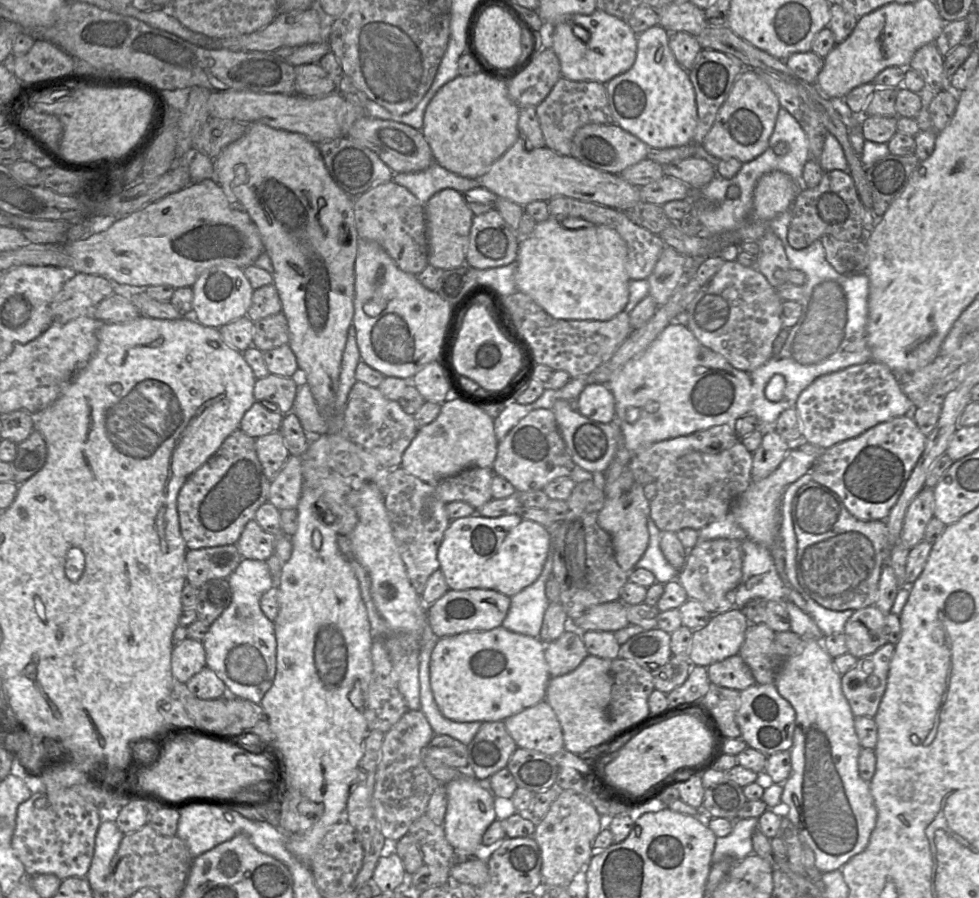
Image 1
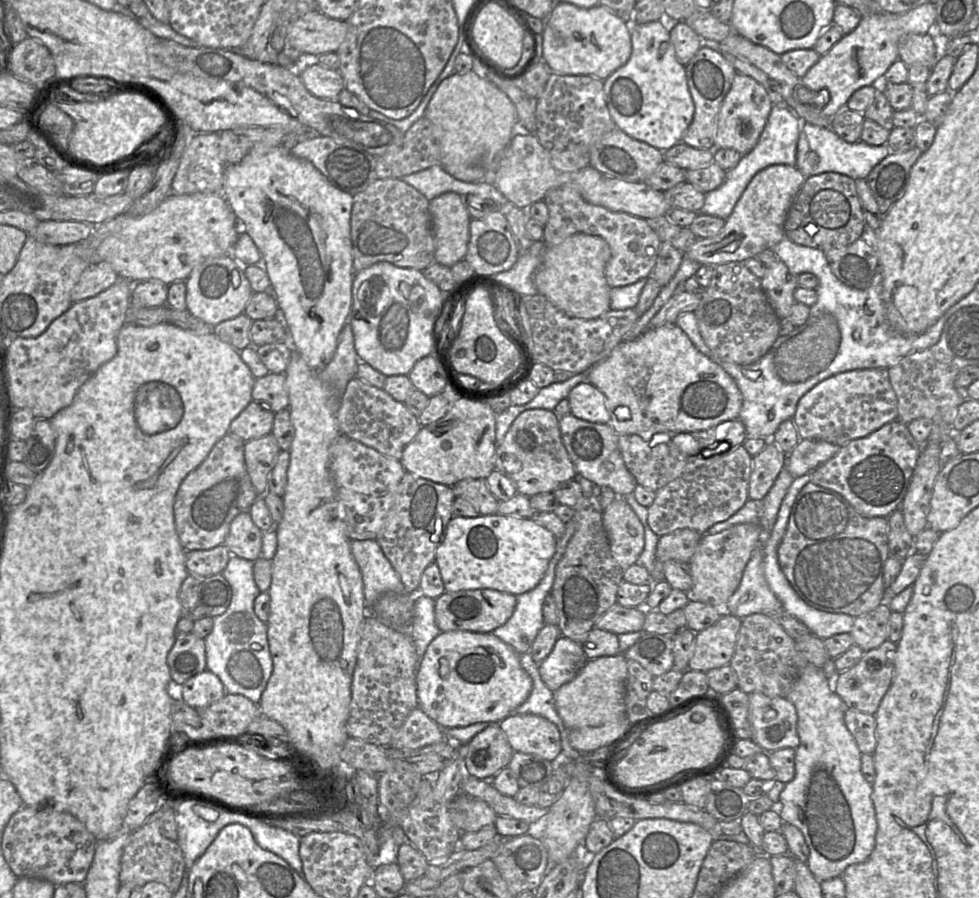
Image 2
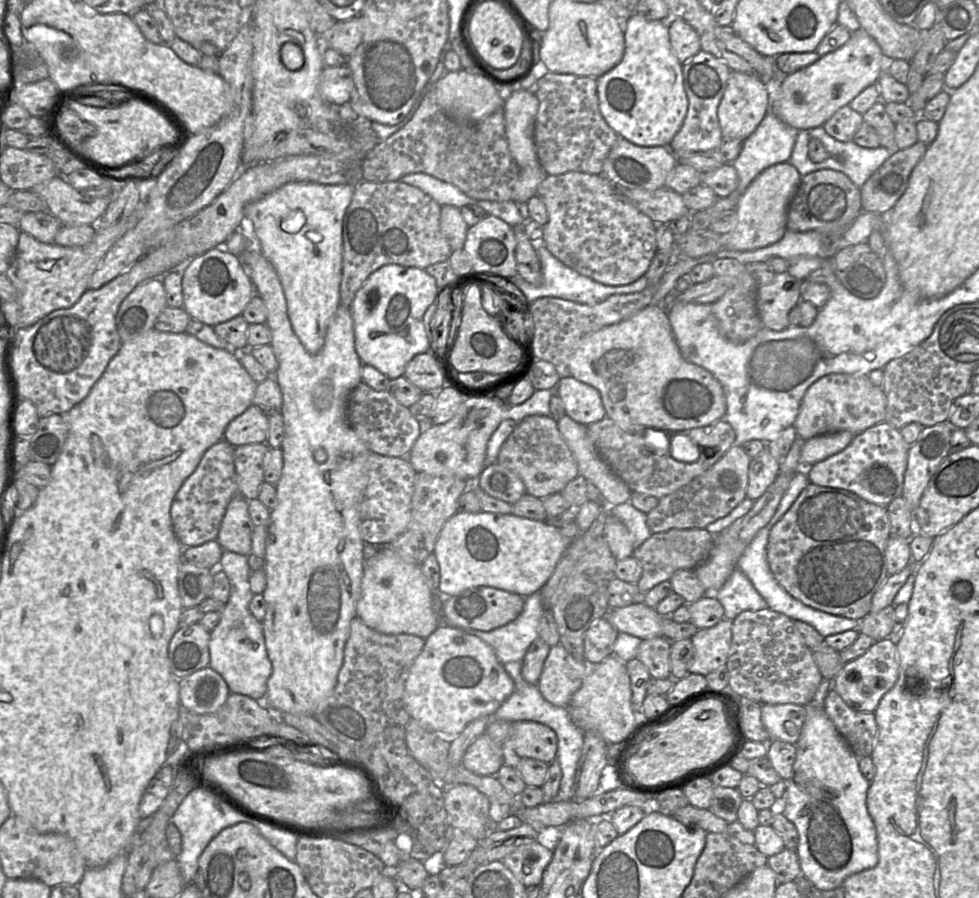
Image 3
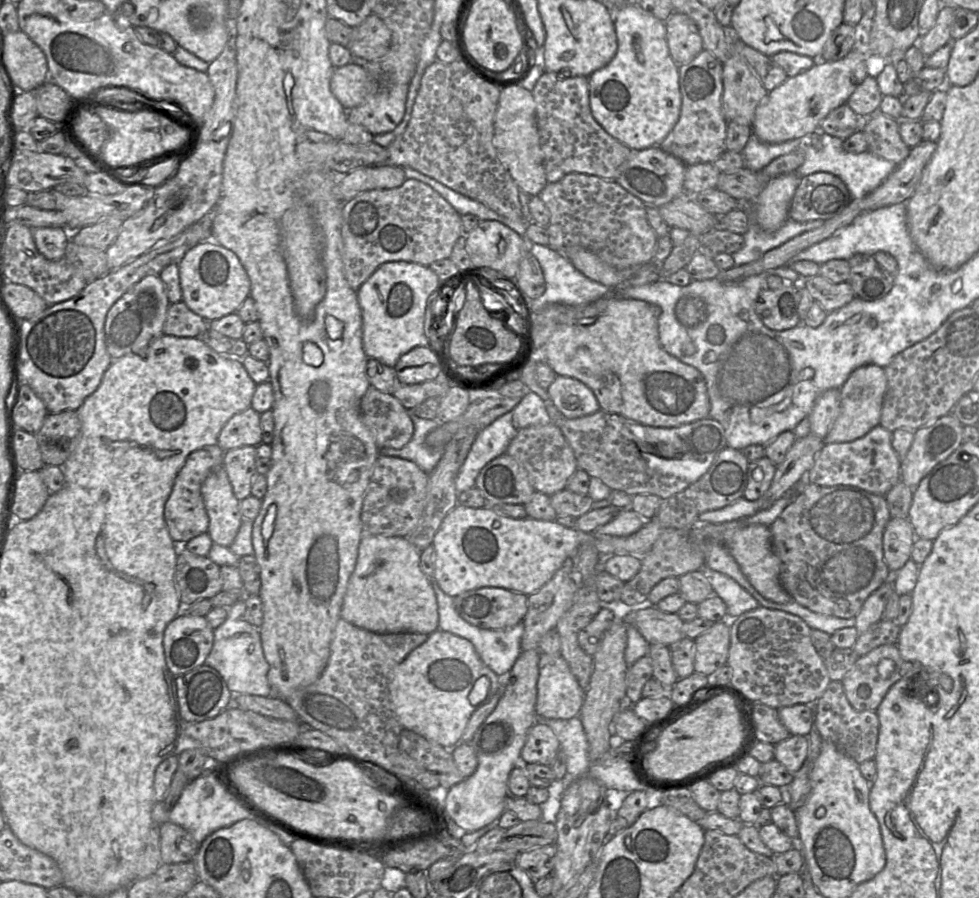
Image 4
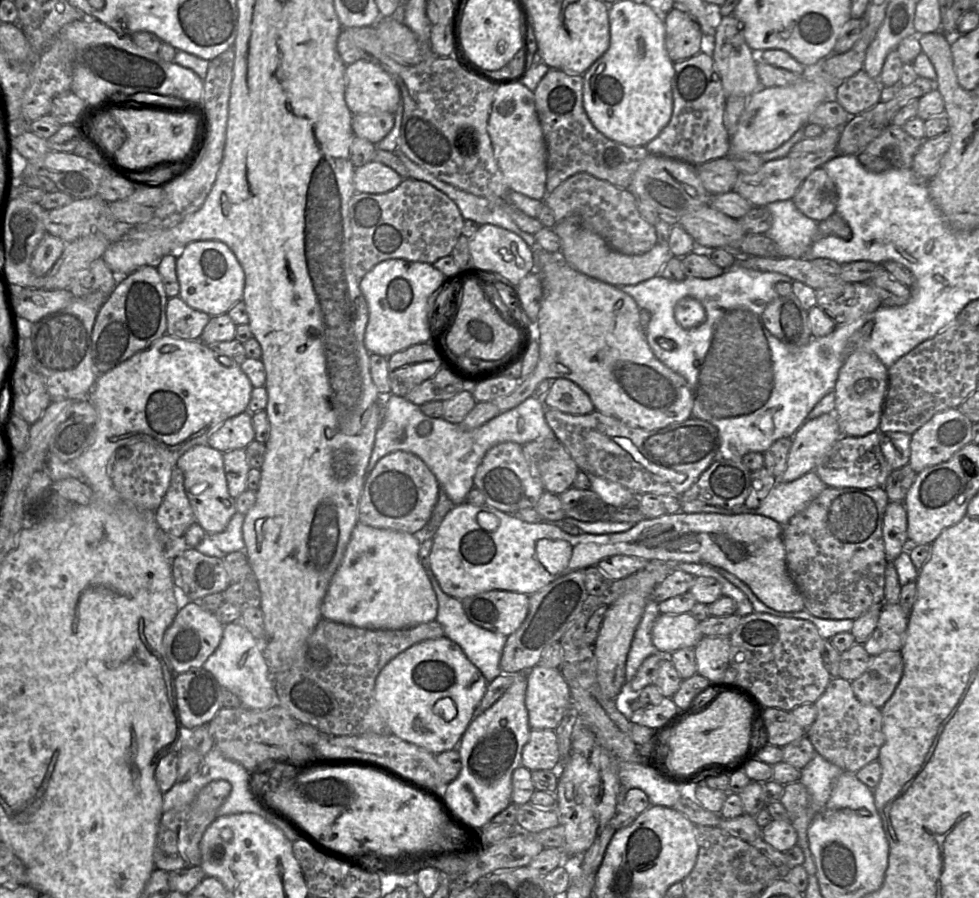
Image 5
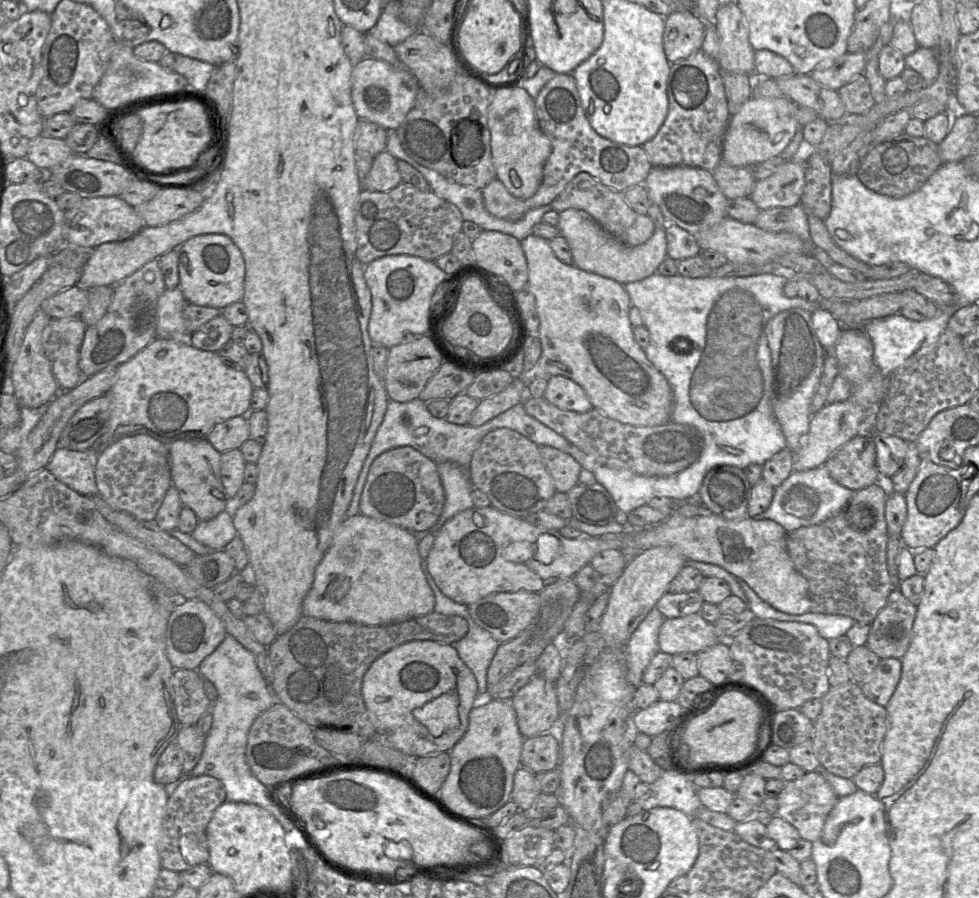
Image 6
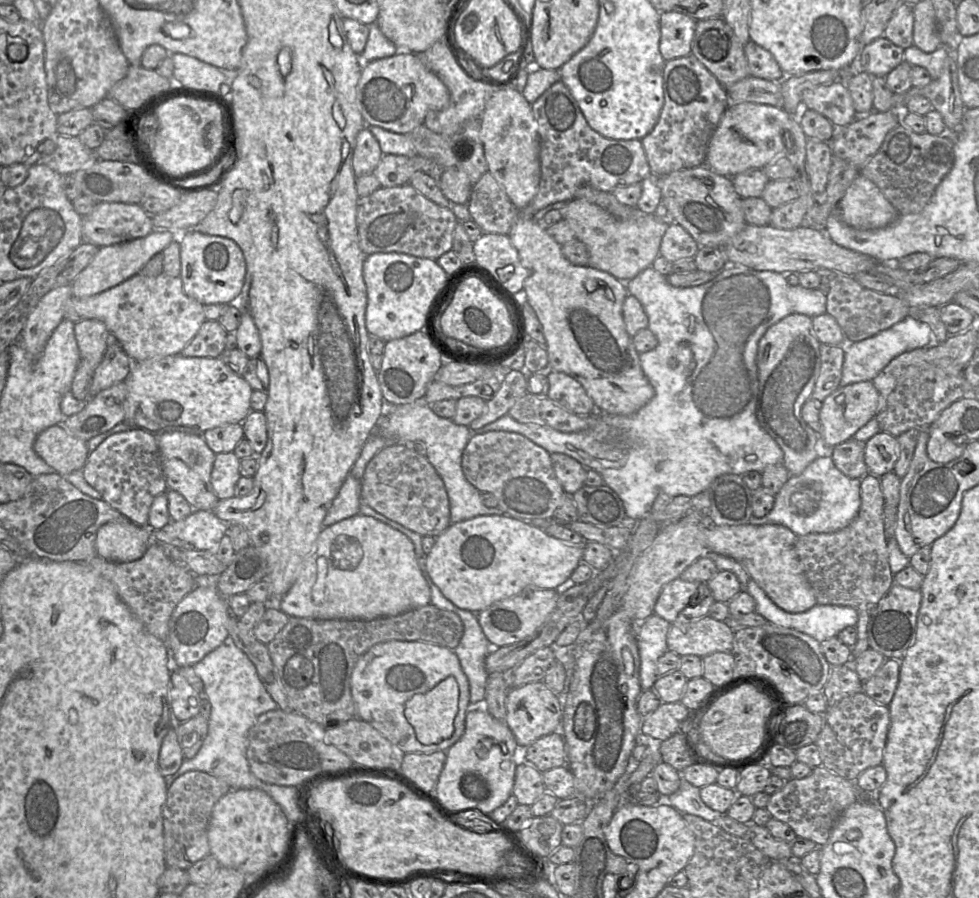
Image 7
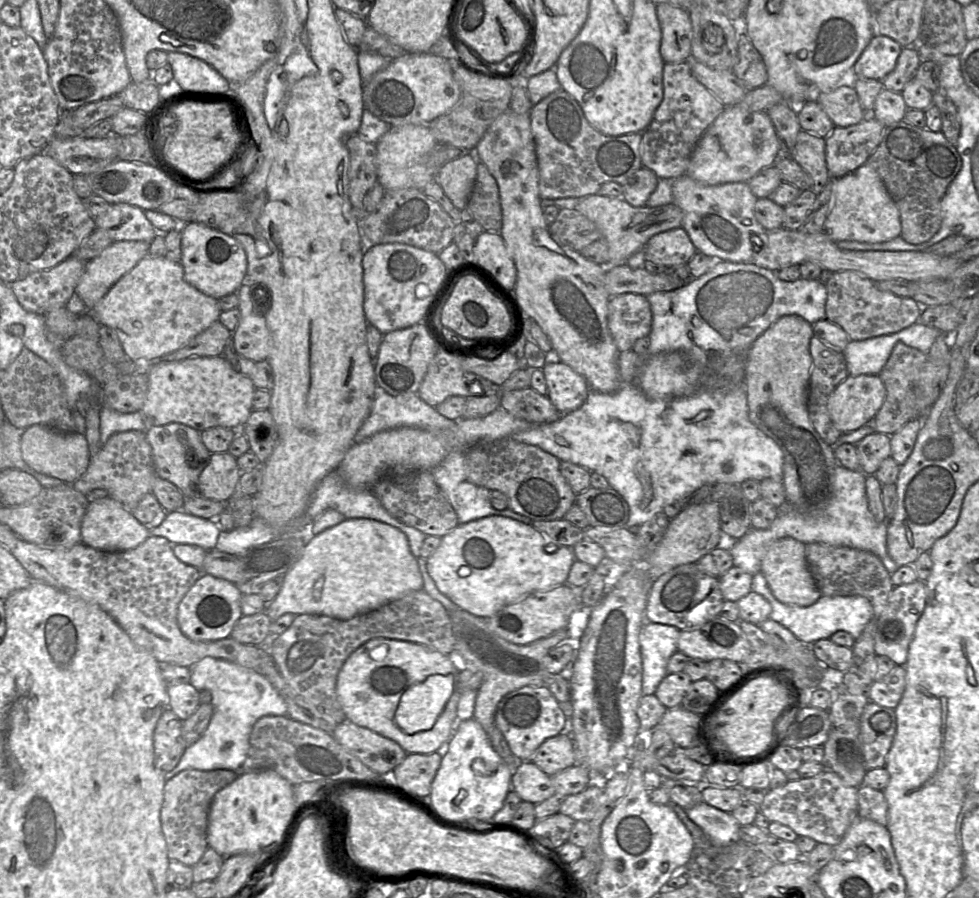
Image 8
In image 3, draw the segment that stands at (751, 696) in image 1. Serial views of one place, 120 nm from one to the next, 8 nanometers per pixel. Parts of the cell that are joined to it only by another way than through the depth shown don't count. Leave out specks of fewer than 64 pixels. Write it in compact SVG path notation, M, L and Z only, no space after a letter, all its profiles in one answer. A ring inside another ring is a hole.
M761 704L761 721L771 740L796 744L805 719L805 705Z

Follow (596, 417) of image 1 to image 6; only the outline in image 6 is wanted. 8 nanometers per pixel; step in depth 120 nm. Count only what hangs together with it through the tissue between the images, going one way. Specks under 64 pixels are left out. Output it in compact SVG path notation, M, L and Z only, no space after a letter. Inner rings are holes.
M564 376L550 377L543 397L564 411L585 413L593 409L583 388Z

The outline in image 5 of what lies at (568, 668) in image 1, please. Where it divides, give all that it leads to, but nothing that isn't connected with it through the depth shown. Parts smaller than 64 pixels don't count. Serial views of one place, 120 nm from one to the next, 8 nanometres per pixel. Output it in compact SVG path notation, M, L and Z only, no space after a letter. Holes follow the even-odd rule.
M536 665L526 675L530 728L555 730L571 706L571 693L561 670Z

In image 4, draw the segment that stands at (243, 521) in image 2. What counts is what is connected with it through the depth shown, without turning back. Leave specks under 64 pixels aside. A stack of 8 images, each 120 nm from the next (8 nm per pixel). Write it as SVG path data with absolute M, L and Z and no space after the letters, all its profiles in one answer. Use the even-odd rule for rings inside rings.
M223 465L215 467L201 486L204 506L209 517L207 534L213 543L229 547L242 522L239 502Z

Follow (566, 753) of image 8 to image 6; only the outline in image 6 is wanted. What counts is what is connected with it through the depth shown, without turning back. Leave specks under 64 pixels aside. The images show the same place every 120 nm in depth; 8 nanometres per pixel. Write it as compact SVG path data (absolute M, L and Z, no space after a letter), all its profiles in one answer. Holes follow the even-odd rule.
M553 732L524 739L520 766L537 774L556 769L560 760L560 744Z

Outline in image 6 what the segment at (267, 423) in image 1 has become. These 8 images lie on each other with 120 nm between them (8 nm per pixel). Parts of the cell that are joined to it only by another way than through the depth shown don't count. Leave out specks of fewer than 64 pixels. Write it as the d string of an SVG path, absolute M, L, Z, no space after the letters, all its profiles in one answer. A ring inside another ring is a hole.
M236 416L215 425L205 438L219 453L240 449L250 438L247 416Z

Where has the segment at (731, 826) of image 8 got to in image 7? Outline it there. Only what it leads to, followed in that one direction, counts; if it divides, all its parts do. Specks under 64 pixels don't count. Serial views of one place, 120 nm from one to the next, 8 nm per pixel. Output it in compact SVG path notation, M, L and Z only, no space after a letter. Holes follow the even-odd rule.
M682 776L679 789L670 796L662 796L662 802L659 804L671 804L681 813L696 815L709 822L722 814L727 814L708 807L700 796L700 788L692 785Z

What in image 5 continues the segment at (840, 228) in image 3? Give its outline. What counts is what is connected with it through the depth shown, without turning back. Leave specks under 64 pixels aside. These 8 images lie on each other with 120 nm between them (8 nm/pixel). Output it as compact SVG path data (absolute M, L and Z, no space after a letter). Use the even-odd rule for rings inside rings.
M819 167L804 180L792 201L805 216L822 222L836 212L838 192L826 170Z

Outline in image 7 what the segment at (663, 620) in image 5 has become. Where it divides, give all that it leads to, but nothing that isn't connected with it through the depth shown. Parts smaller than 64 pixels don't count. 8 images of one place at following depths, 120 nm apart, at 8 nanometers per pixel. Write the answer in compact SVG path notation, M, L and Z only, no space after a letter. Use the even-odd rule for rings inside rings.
M706 615L689 622L671 623L667 646L679 656L697 655L703 658L714 652L734 653L734 632L728 621Z

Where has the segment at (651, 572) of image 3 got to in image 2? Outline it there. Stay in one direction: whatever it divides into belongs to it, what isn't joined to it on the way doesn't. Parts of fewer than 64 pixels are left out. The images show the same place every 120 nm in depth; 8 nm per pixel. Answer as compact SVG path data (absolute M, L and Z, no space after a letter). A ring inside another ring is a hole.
M680 529L660 536L656 547L656 560L663 565L668 560L689 563L702 534L692 529Z

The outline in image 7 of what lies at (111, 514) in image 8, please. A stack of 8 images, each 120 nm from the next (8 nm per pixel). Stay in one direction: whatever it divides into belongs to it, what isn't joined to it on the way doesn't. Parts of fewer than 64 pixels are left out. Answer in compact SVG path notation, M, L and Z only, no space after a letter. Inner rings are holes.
M127 518L102 525L95 541L97 555L115 562L140 559L152 541L152 530Z

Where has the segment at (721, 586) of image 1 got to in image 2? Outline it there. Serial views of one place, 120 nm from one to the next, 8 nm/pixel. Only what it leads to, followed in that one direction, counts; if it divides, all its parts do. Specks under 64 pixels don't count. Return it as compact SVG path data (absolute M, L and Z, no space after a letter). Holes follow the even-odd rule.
M759 522L734 525L717 534L703 534L688 565L692 578L691 599L723 609L738 588L743 571L753 551L762 545L763 530Z

